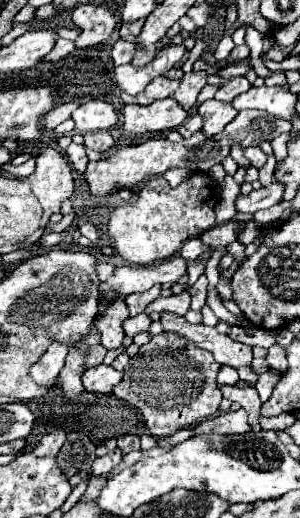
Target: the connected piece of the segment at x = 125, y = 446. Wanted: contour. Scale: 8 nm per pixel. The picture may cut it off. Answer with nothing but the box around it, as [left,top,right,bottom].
[117,436,140,454]

